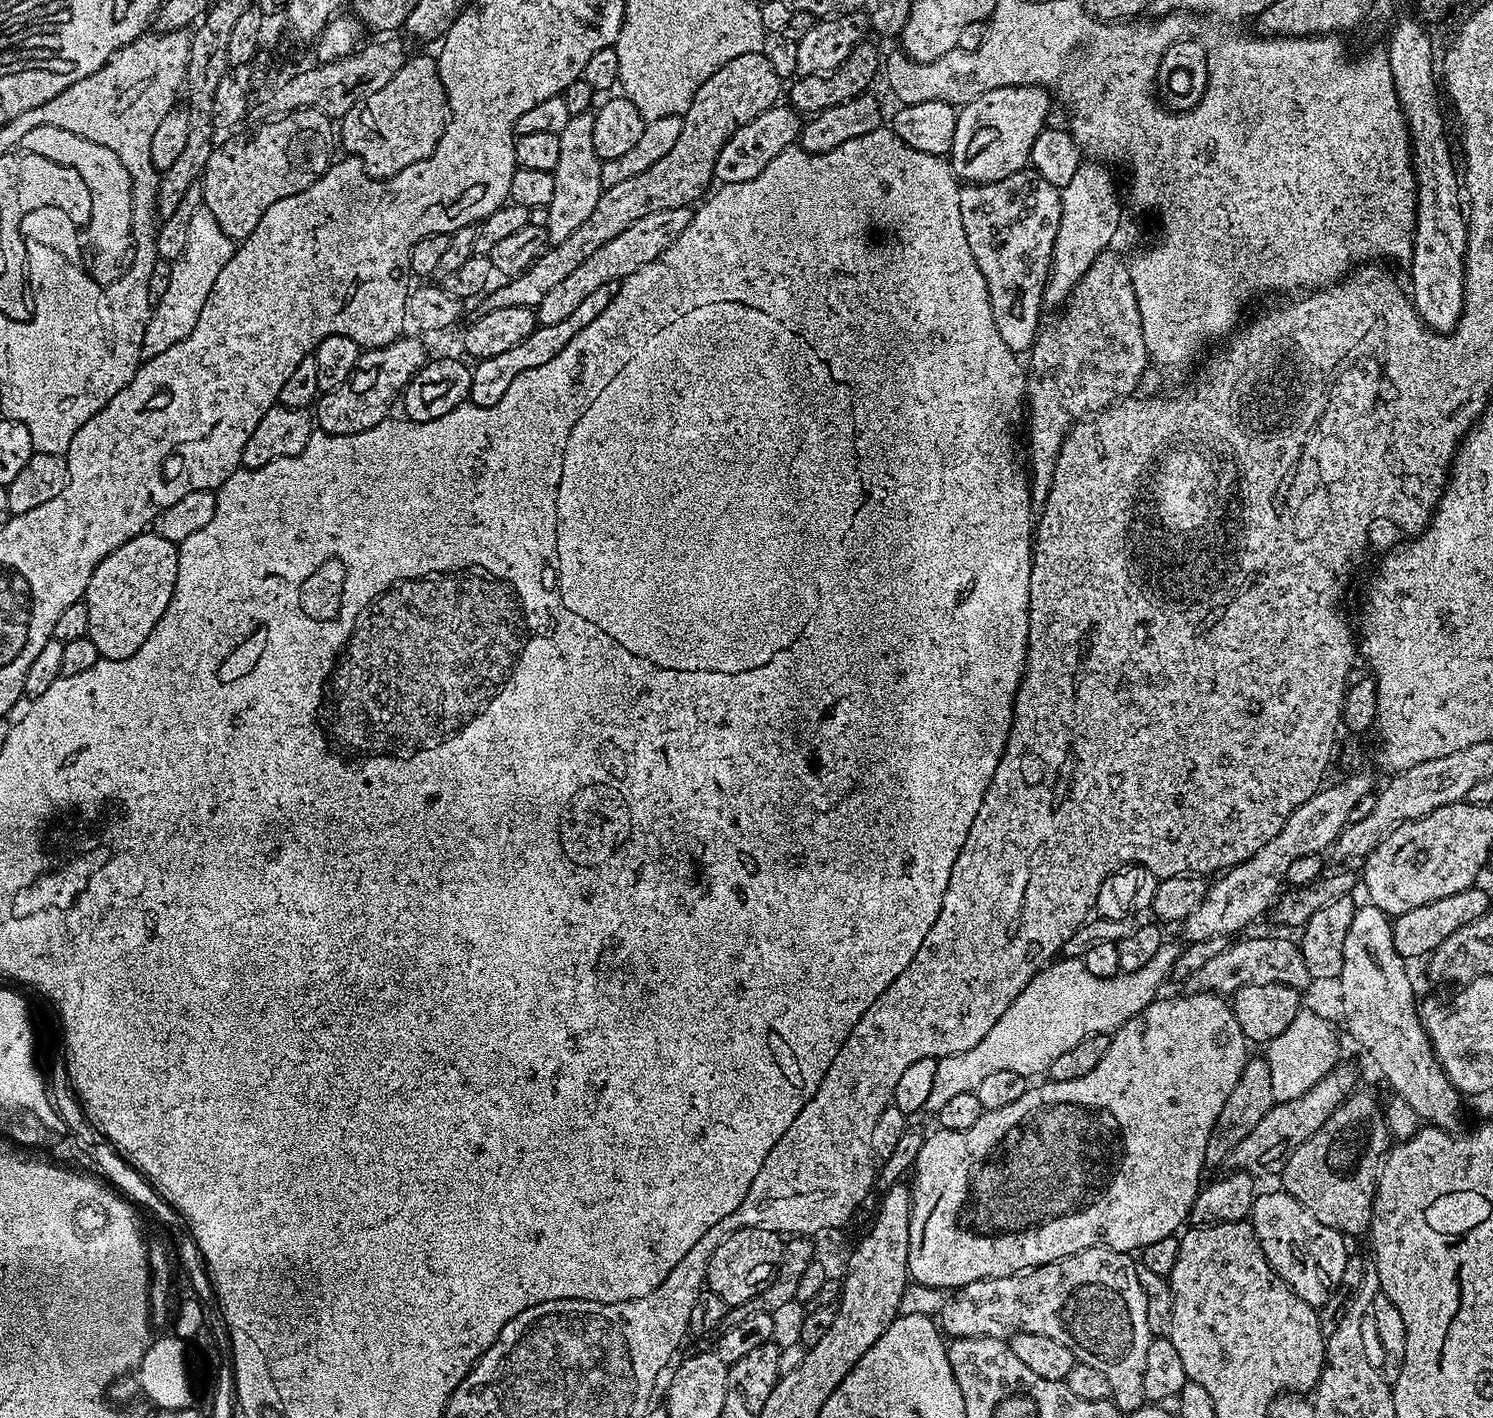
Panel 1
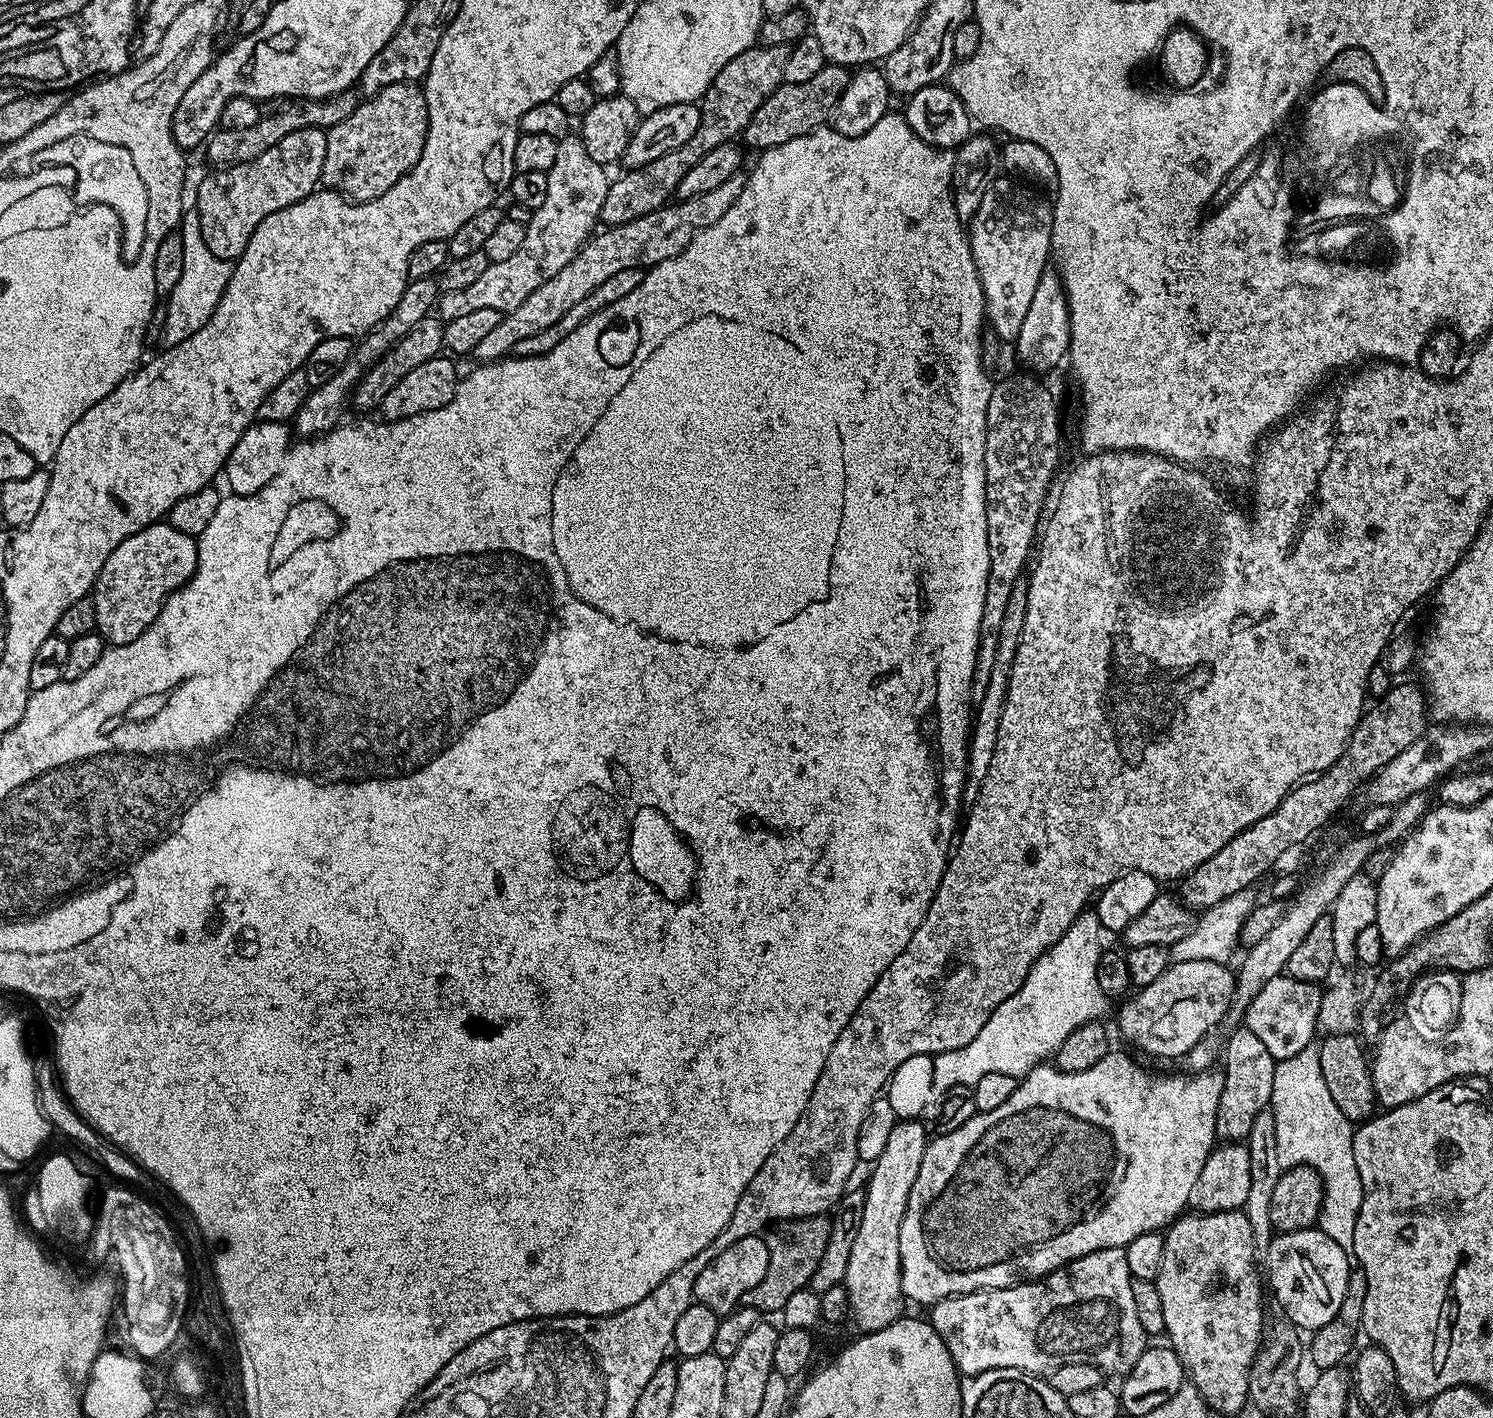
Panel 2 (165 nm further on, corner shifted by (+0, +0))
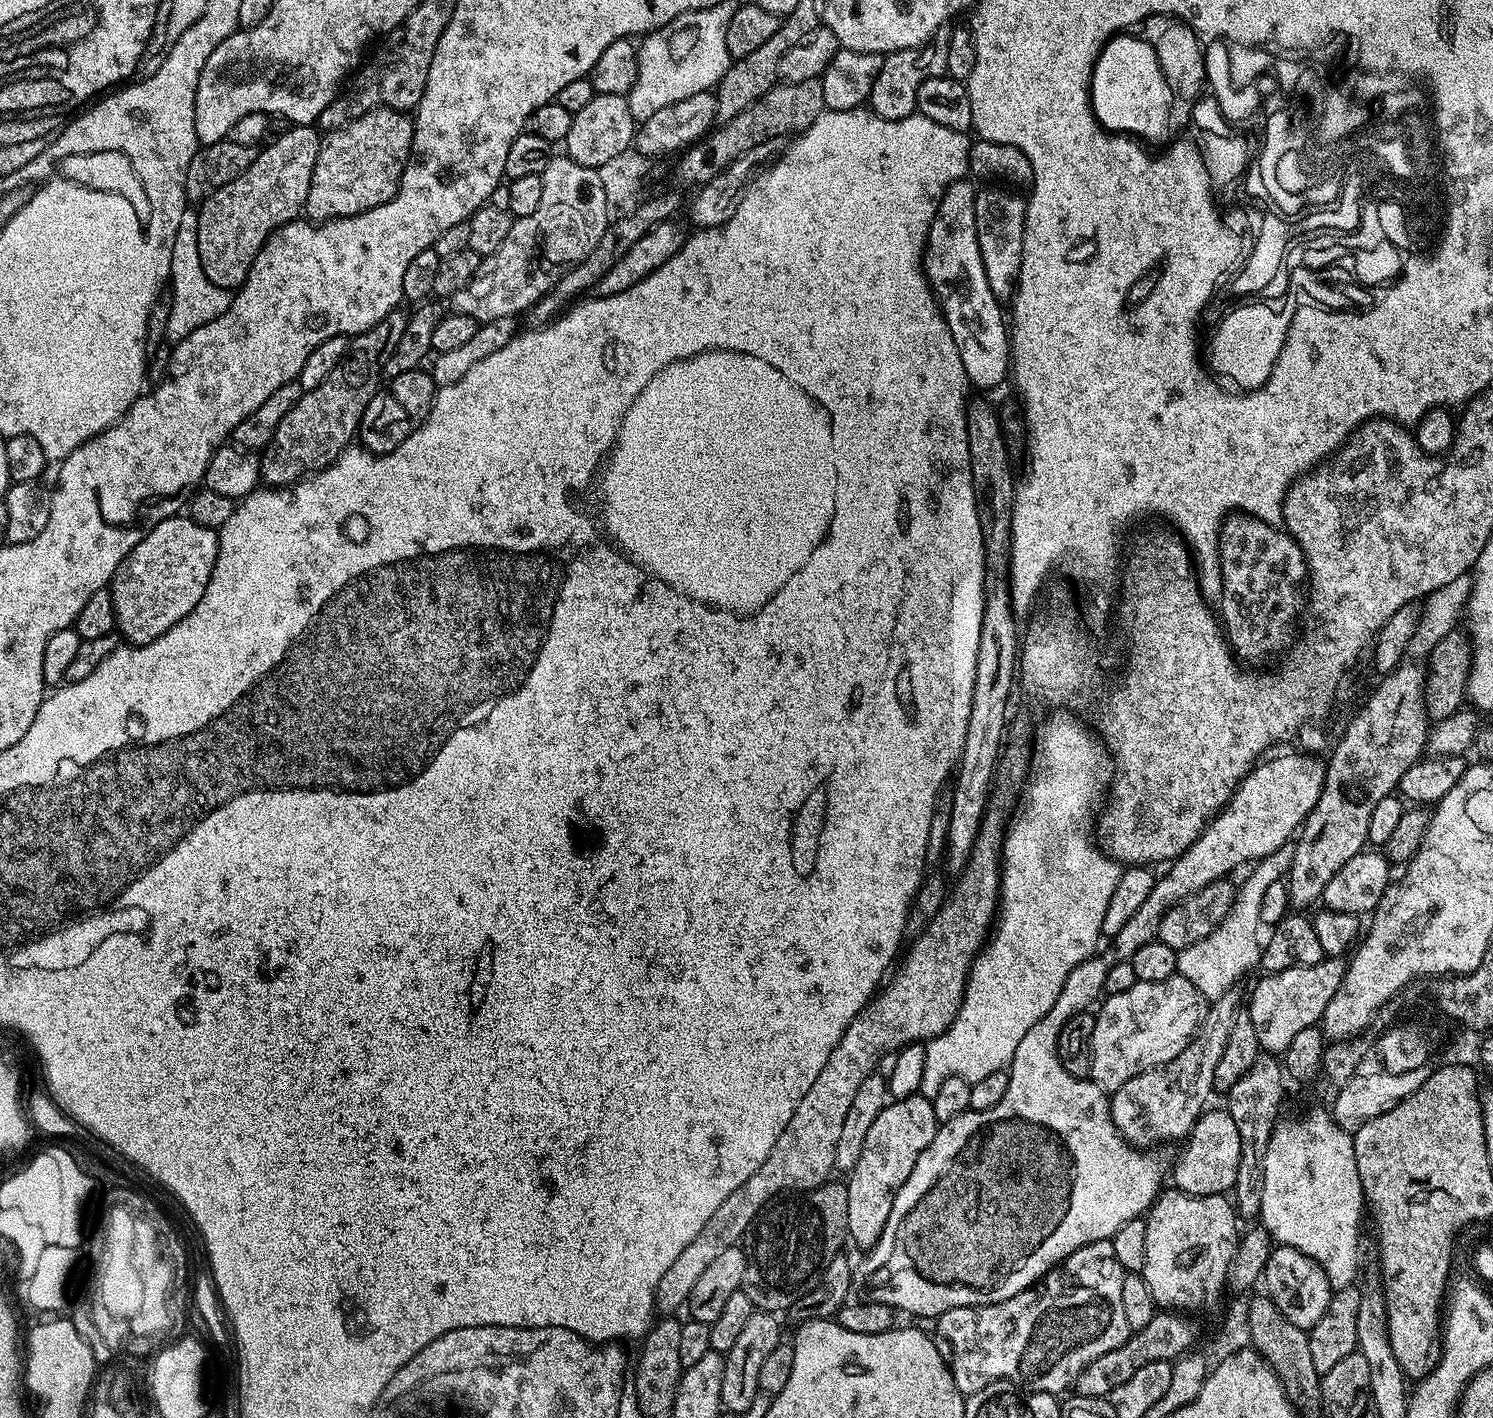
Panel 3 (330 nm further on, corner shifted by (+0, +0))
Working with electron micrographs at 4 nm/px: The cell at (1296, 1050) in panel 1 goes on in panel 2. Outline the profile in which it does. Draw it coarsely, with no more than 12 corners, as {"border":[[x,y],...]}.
{"border":[[1309,1046],[1277,1063],[1270,1111],[1277,1165],[1318,1171],[1332,1218],[1332,1172],[1352,1213],[1353,1121]]}

